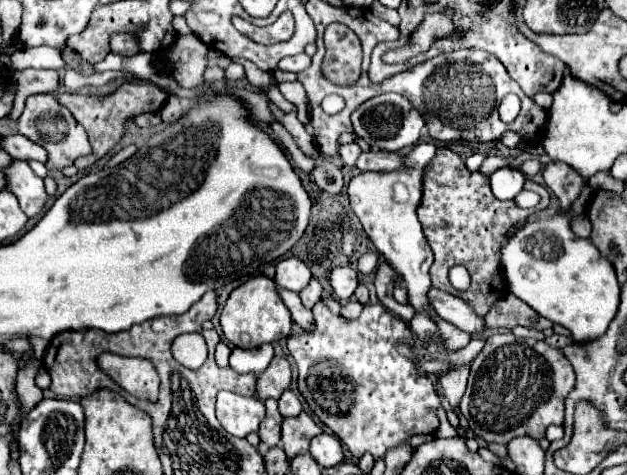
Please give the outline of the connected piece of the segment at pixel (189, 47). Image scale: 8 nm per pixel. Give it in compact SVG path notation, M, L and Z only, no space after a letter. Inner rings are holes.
M196 35L178 37L174 49L170 51L172 75L182 87L196 87L204 83L206 69L206 43L202 43Z

